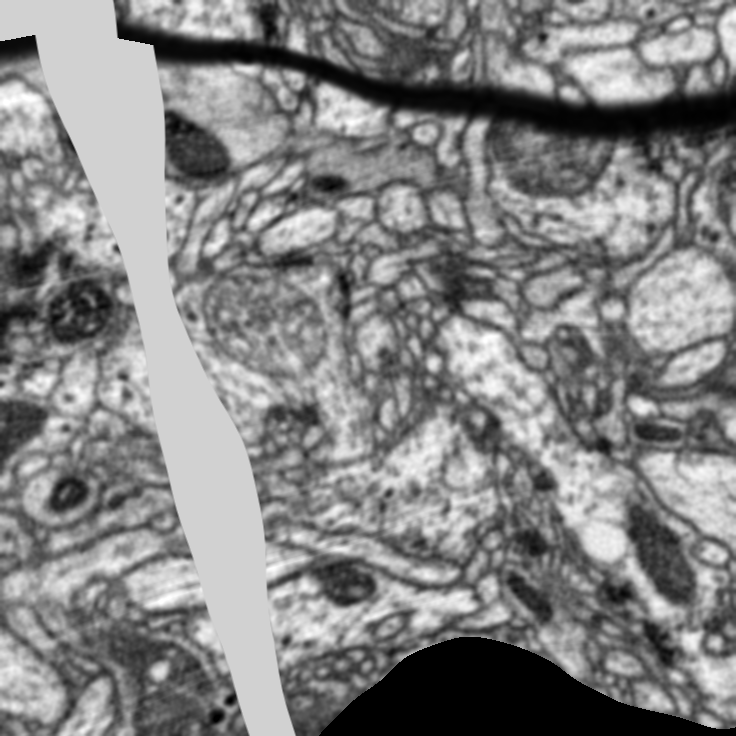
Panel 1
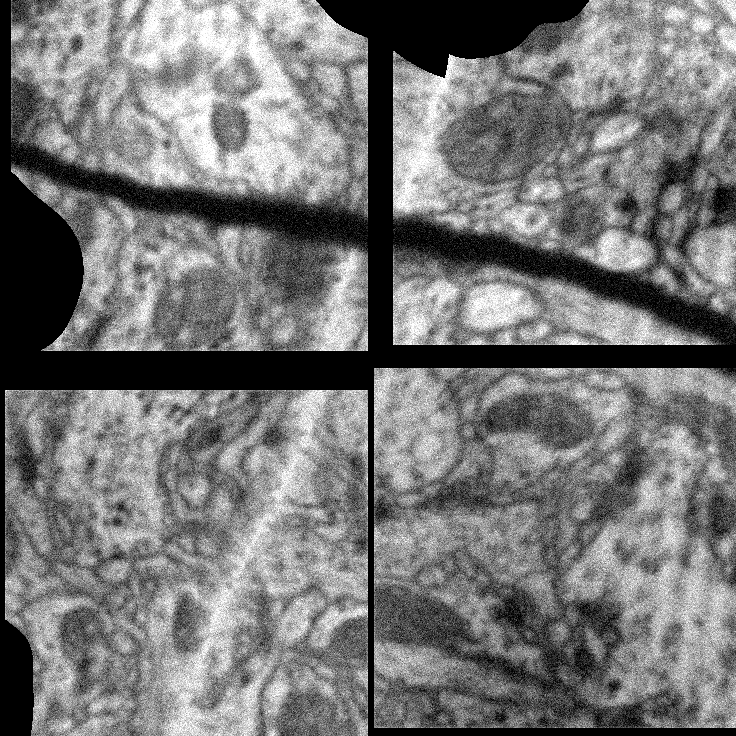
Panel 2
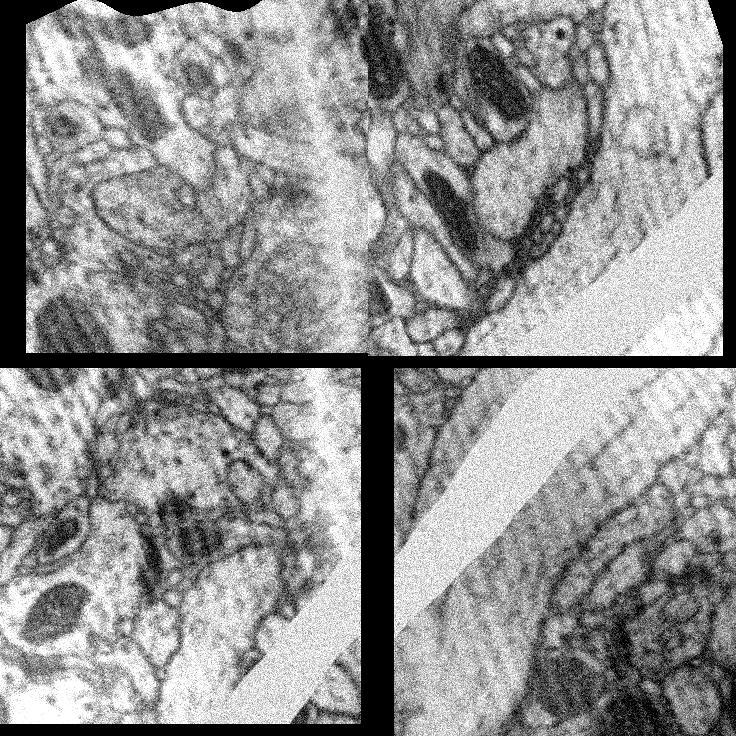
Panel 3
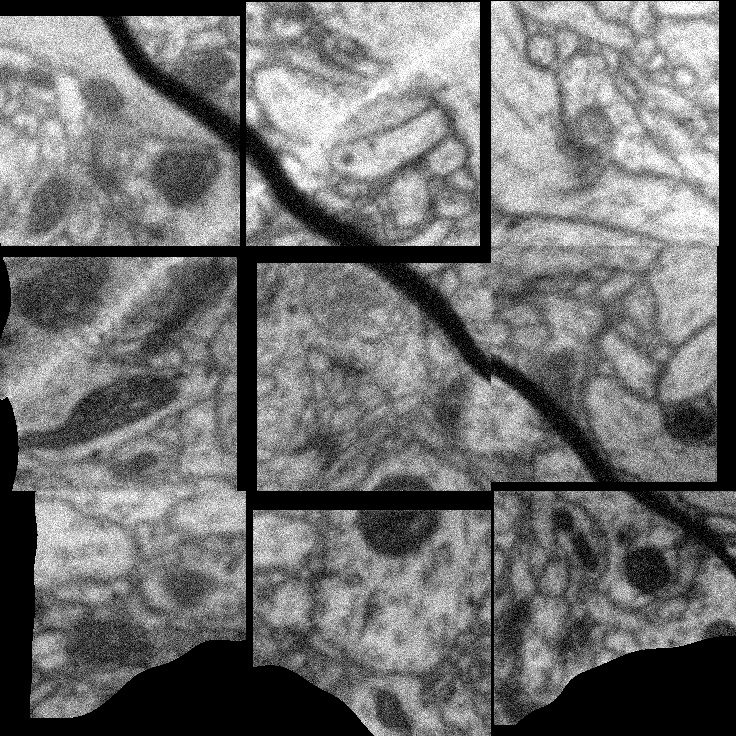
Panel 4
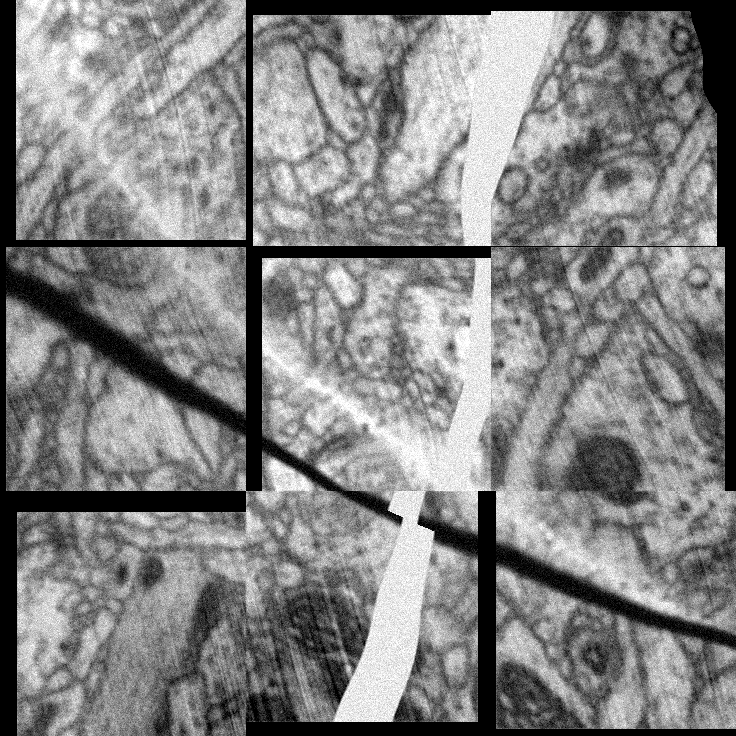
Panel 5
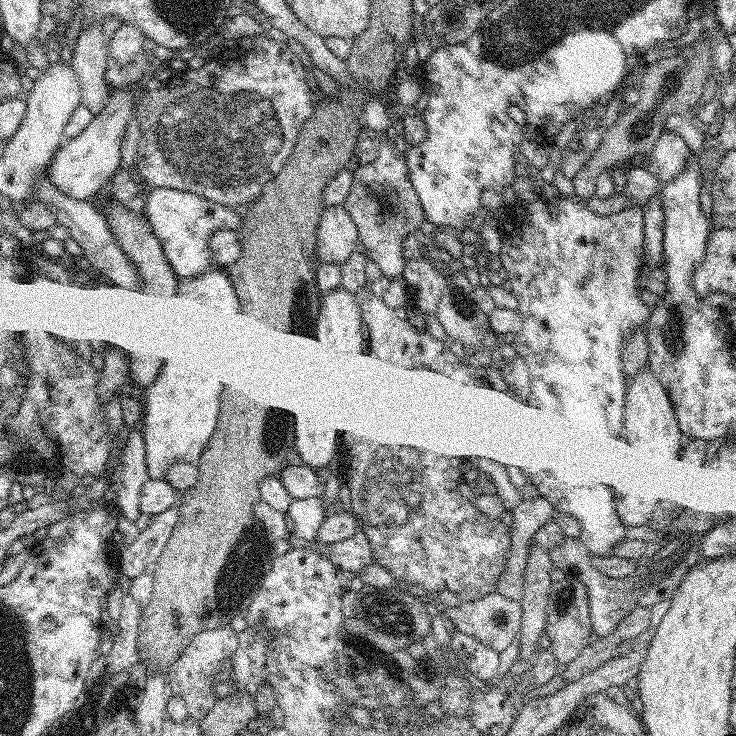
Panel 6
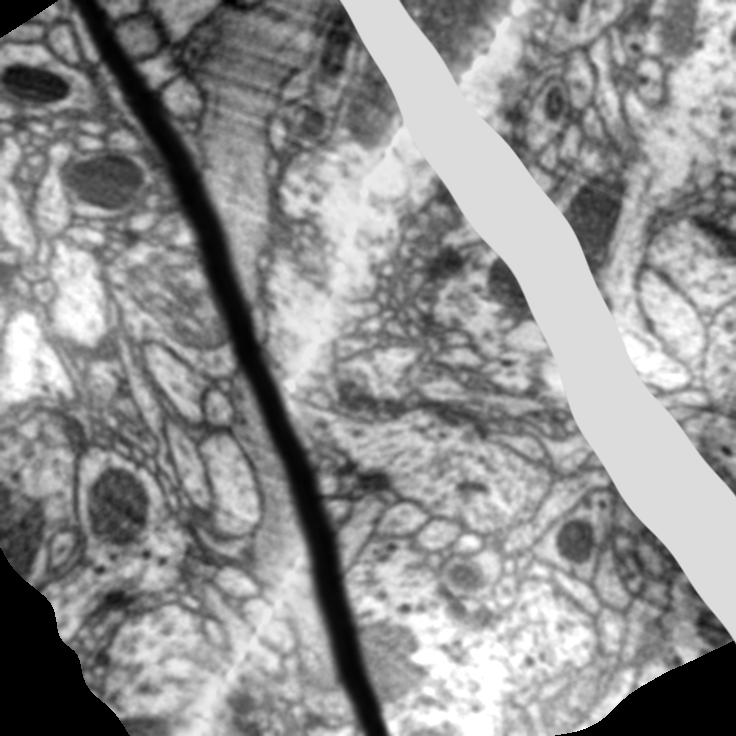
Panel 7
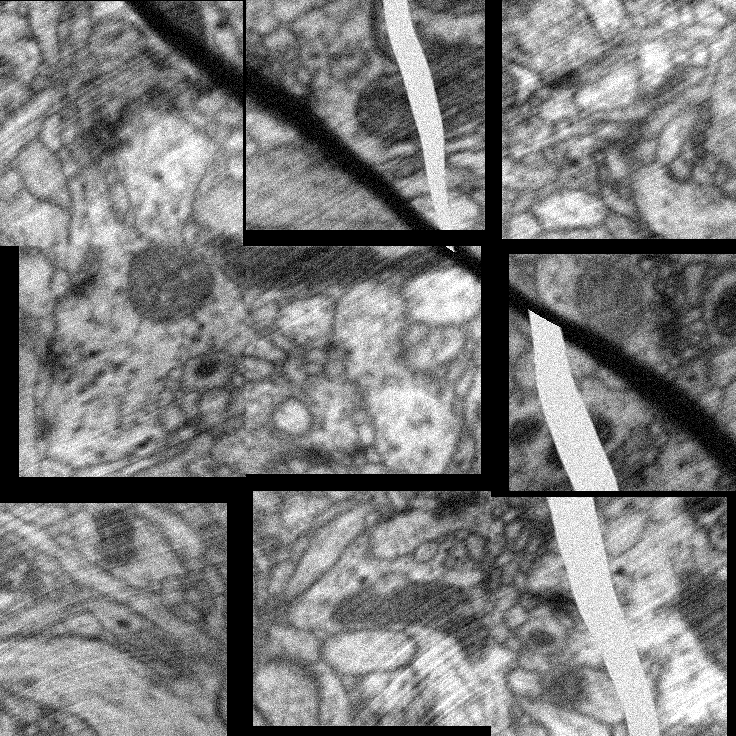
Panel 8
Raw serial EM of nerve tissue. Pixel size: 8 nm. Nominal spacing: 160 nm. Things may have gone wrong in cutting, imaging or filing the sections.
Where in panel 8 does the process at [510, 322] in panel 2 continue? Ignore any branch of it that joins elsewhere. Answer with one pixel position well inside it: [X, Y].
[456, 292]

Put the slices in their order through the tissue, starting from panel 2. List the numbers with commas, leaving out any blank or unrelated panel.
2, 8, 7, 6, 1, 5, 4, 3

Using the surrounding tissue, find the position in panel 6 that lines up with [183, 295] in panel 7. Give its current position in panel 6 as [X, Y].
[213, 139]

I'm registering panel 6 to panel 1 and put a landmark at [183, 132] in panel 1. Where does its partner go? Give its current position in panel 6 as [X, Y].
[222, 602]

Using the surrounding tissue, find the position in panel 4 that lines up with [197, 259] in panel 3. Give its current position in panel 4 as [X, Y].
[315, 380]

